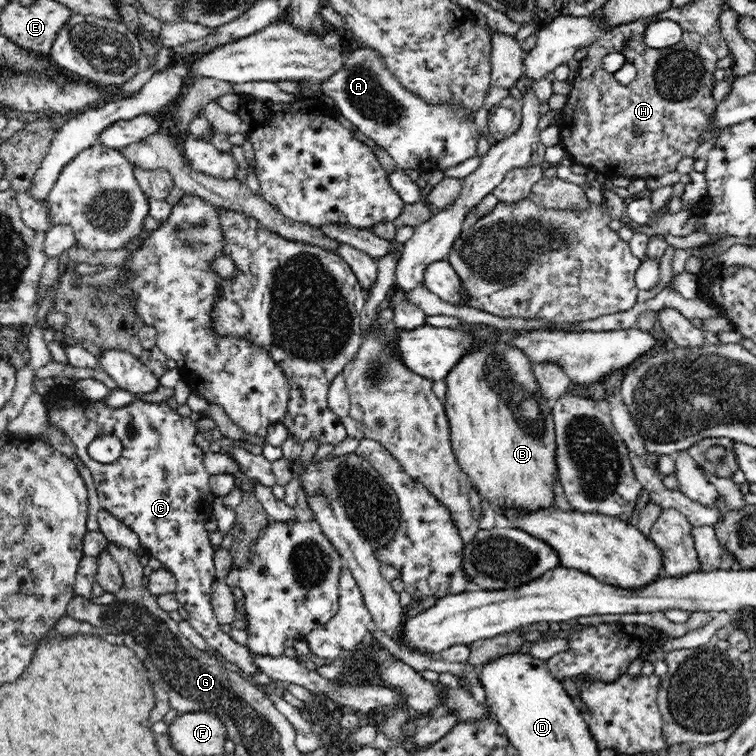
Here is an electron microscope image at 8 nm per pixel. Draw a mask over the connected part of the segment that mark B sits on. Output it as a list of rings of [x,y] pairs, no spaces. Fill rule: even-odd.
[[[500,342],[496,346],[484,344],[470,352],[446,378],[447,393],[444,400],[447,418],[451,424],[451,447],[458,465],[470,482],[484,496],[492,508],[509,511],[537,512],[542,508],[555,508],[554,490],[558,482],[556,430],[550,402],[538,387],[531,364],[519,348]]]

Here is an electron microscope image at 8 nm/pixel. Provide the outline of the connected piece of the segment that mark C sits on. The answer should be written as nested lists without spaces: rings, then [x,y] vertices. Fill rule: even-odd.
[[[56,383],[55,390],[45,398],[54,402],[46,409],[50,421],[66,433],[74,443],[80,461],[88,467],[101,508],[136,532],[148,554],[161,562],[161,568],[174,573],[178,580],[178,588],[175,588],[177,600],[188,612],[187,620],[192,628],[202,635],[208,646],[238,666],[245,676],[262,674],[248,647],[236,643],[228,633],[224,633],[213,613],[210,595],[216,576],[214,548],[204,525],[213,514],[214,496],[210,493],[210,474],[203,464],[205,454],[195,442],[196,422],[177,414],[169,404],[142,400],[134,400],[117,410],[106,407],[104,400],[89,401],[92,402],[91,410],[65,406],[68,405],[66,400],[72,404],[78,398],[75,388],[63,390]],[[58,400],[65,400],[65,405],[58,405]],[[130,430],[136,431],[134,438],[131,438]],[[102,435],[116,436],[121,440],[124,450],[120,460],[100,464],[90,458],[88,444]]]

